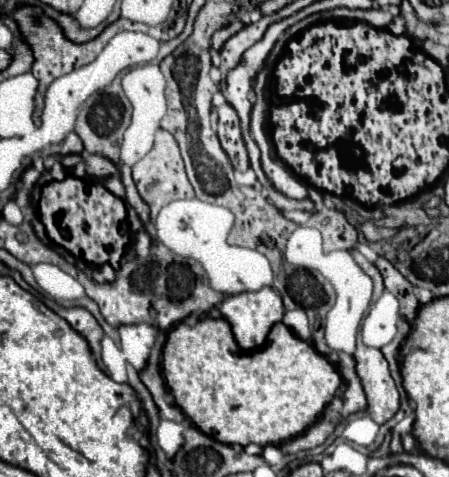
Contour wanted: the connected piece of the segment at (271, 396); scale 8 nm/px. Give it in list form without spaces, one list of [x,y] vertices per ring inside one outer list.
[[[202,318],[196,326],[188,326],[184,322],[178,324],[168,334],[162,352],[162,372],[176,404],[206,436],[212,436],[224,444],[240,446],[250,442],[260,446],[282,444],[294,436],[304,434],[318,420],[318,414],[322,414],[342,384],[342,376],[336,366],[328,362],[326,356],[316,352],[312,344],[300,340],[292,330],[288,334],[288,328],[282,322],[270,330],[268,342],[262,350],[244,352],[236,344],[232,328],[224,318]]]

